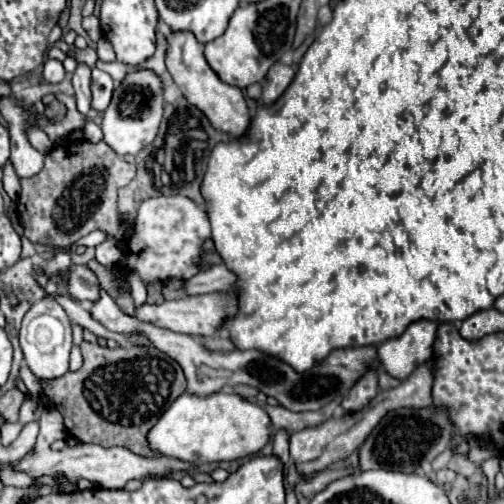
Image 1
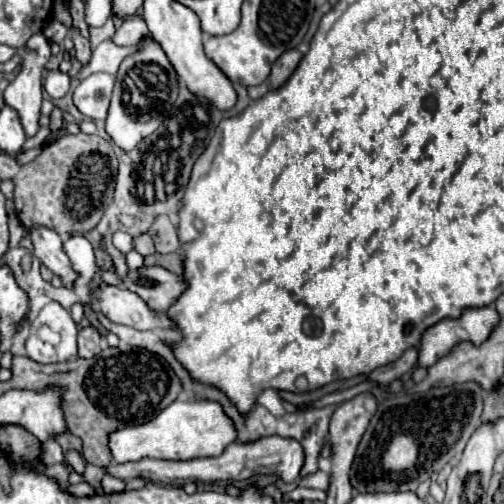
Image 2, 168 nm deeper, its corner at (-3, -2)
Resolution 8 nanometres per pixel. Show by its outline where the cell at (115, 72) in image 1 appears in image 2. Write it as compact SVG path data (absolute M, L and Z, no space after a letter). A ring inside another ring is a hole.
M110 40L102 42L94 52L92 52L92 60L88 66L84 66L80 72L78 72L78 78L86 78L94 72L106 72L106 74L112 74L116 76L118 72L118 66L120 62L130 56L134 52L134 46L126 46L126 48L120 48L116 44L112 44Z

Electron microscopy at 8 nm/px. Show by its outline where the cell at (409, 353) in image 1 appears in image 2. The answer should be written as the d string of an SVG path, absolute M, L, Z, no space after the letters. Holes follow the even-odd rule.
M470 308L460 318L446 318L422 332L418 346L416 366L430 368L436 360L446 356L454 344L460 340L470 340L474 344L484 342L492 328L498 324L500 316L494 308Z

